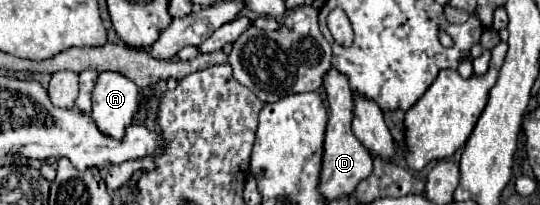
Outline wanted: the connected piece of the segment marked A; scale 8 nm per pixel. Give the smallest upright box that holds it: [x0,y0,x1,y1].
[92,73,140,139]

